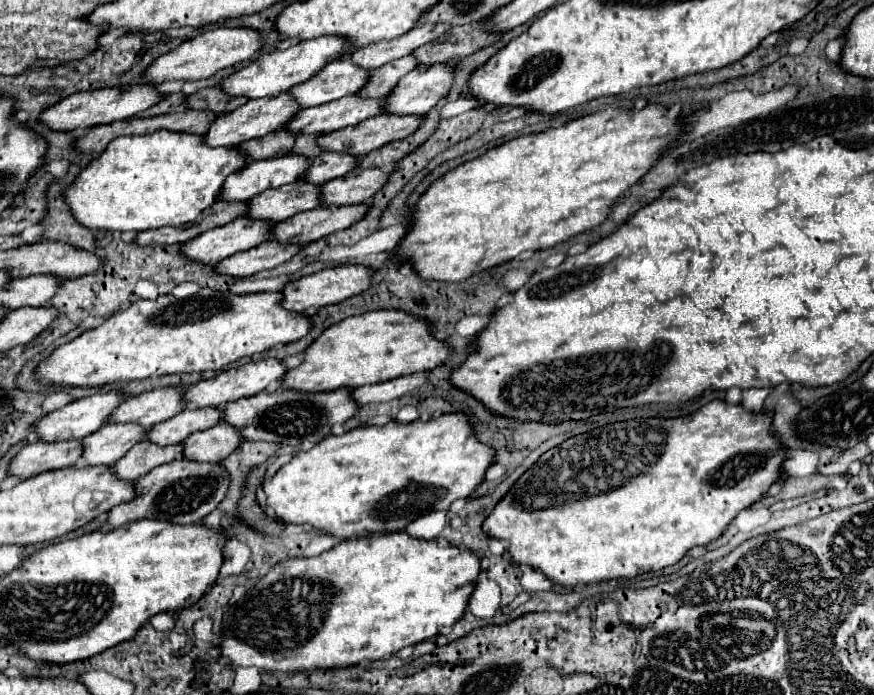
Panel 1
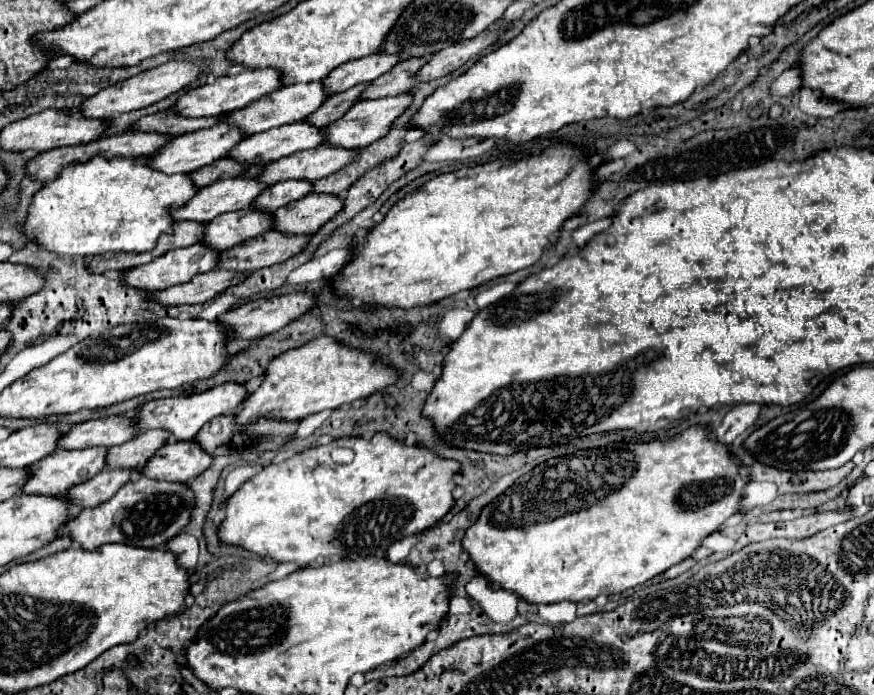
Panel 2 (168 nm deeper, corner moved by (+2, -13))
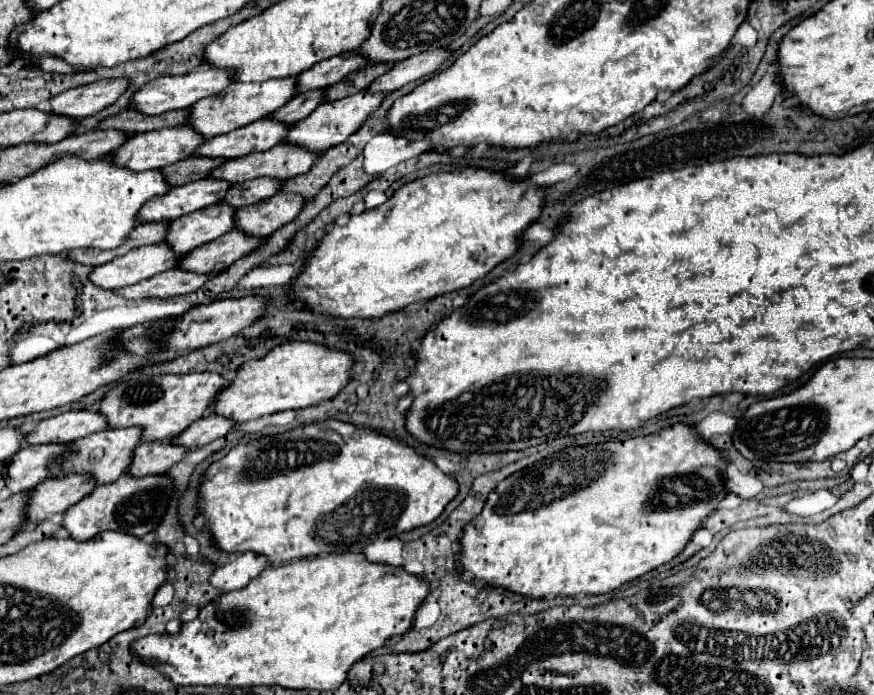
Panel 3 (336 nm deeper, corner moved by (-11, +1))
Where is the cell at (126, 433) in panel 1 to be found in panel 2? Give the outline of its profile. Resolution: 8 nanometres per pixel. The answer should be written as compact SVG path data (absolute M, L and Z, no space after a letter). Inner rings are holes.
M104 446L82 448L82 450L58 450L50 456L46 456L46 460L40 460L38 464L30 466L32 476L26 482L22 492L26 492L26 494L48 494L48 496L66 494L72 486L94 478L98 472L102 472L106 468L106 452L108 452L108 448L104 448Z

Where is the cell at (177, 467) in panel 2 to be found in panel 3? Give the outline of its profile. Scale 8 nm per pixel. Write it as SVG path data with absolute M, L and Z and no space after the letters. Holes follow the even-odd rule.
M169 440L165 442L141 442L131 456L129 474L133 476L149 476L149 474L165 474L171 464L179 462L189 450L181 446L173 446Z

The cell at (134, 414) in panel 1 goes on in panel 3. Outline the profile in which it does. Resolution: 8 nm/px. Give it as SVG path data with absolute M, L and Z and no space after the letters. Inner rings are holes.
M73 410L41 420L35 430L25 436L25 444L65 444L75 438L107 428L107 420L97 412Z

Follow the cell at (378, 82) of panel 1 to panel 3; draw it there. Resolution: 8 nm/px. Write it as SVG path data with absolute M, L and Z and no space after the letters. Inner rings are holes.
M323 90L301 92L295 98L291 98L291 102L287 102L279 110L271 112L267 118L273 118L283 124L293 124L293 122L307 118L307 114L311 114L311 110L315 110L315 106L319 106L319 104L323 104Z

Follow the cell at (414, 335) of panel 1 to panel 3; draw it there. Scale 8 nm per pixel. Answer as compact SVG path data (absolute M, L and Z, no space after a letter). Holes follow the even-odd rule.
M285 342L275 346L265 358L245 362L237 368L229 386L211 402L211 410L233 422L255 420L265 414L299 410L323 400L331 400L349 382L353 358L345 352L331 350L313 342Z

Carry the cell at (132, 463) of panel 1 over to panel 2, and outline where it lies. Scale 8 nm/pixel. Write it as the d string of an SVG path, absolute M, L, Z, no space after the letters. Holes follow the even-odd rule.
M116 468L116 470L104 470L98 476L70 488L68 498L78 508L94 508L102 502L106 502L122 484L130 482L134 474L142 474L142 470L130 470L130 468Z

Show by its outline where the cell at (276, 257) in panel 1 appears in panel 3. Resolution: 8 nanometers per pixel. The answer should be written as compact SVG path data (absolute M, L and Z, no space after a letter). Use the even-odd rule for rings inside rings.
M169 270L163 274L155 274L153 278L147 278L143 282L137 282L133 286L125 286L115 290L115 294L127 298L127 300L143 300L143 298L175 298L181 294L189 294L199 290L203 282L207 282L209 276L203 274L191 274L185 270Z

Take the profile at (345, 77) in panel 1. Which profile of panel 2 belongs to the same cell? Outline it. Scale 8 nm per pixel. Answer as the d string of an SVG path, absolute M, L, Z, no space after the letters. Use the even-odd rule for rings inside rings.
M320 80L306 82L306 84L290 84L290 86L282 86L278 92L272 92L270 96L264 96L262 100L256 100L256 104L250 104L250 108L226 114L224 120L238 124L250 136L250 134L266 132L266 130L282 126L282 124L294 124L298 120L304 120L310 114L314 114L324 104L326 98L328 98L328 94L326 94L324 84Z

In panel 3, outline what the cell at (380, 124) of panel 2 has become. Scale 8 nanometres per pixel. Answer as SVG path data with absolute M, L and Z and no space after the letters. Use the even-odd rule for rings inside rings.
M359 92L335 102L327 102L327 104L319 104L307 118L303 118L301 122L291 124L287 136L283 138L285 144L295 144L299 148L311 150L311 152L323 152L329 146L337 146L341 144L345 138L349 138L355 130L359 130L359 126L365 122L365 118L379 108L379 104L383 102L385 94L367 94L367 92Z

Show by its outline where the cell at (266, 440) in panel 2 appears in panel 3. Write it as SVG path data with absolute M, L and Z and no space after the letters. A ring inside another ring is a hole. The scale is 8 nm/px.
M205 414L199 420L195 420L189 428L183 430L177 438L173 438L175 446L183 446L187 450L205 446L207 442L213 442L215 438L225 436L231 432L235 422L227 422L227 418L215 418L215 414Z

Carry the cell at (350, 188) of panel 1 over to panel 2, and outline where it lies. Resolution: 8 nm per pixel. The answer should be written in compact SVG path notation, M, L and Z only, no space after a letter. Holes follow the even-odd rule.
M312 192L306 198L296 200L294 204L278 208L274 212L274 216L278 216L278 228L274 228L274 230L282 230L282 232L290 232L290 234L314 234L314 232L318 232L318 228L322 228L322 224L332 220L342 210L344 210L344 200L340 196Z

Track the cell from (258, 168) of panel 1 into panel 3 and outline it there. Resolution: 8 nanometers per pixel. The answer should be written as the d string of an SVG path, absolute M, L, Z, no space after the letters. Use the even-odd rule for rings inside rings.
M203 178L199 182L177 186L169 190L167 194L155 196L149 202L145 202L137 214L137 222L139 224L169 222L171 218L191 214L195 210L201 210L203 206L217 204L219 198L223 198L221 192L229 190L229 186L231 184L223 180L211 180L211 178Z

